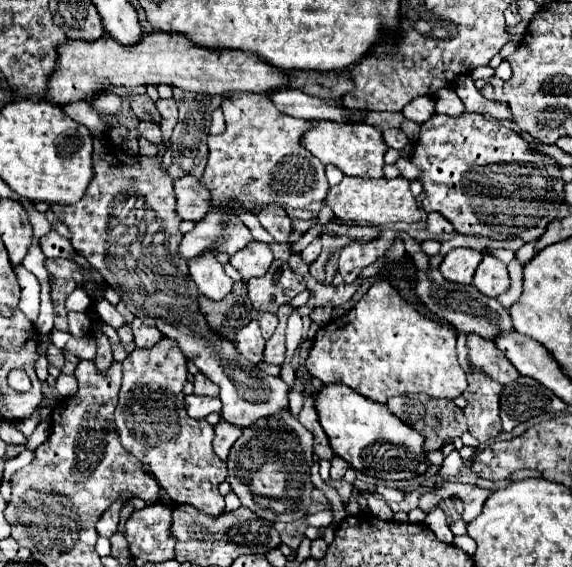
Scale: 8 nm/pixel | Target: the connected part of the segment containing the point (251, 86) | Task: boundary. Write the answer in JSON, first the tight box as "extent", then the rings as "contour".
{"extent":[43,31,289,107],"contour":[[[165,31],[143,33],[143,39],[139,39],[139,43],[135,43],[135,47],[123,47],[121,43],[115,43],[115,39],[111,39],[111,35],[103,35],[95,41],[67,39],[67,43],[63,43],[63,47],[59,47],[59,63],[55,65],[55,75],[51,77],[51,83],[47,85],[47,99],[43,99],[43,101],[63,107],[73,101],[89,101],[91,95],[95,95],[95,91],[103,91],[109,87],[121,87],[121,85],[139,87],[139,85],[161,85],[161,83],[179,87],[185,91],[223,95],[223,93],[235,93],[235,91],[269,93],[269,91],[277,91],[279,87],[287,87],[289,79],[281,69],[263,61],[255,53],[245,53],[239,49],[201,47],[179,33],[165,33]]]}

